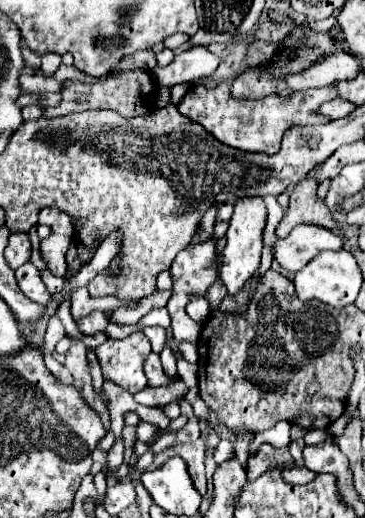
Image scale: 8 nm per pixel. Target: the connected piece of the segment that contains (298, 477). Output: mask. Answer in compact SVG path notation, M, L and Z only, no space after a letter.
M295 467L295 469L289 469L287 473L283 473L283 477L291 483L309 483L315 479L315 473L307 473L307 469L303 469L303 467Z

